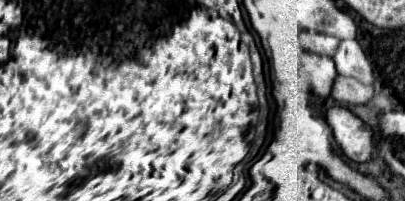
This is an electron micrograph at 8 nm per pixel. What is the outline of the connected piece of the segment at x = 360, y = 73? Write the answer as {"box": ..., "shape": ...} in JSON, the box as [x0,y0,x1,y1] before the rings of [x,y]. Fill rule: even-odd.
{"box":[334,40,374,86],"shape":[[[342,40],[338,50],[336,50],[334,62],[336,62],[338,74],[356,78],[356,80],[364,82],[366,86],[374,84],[372,66],[370,66],[364,50],[360,48],[360,44],[356,40]]]}

